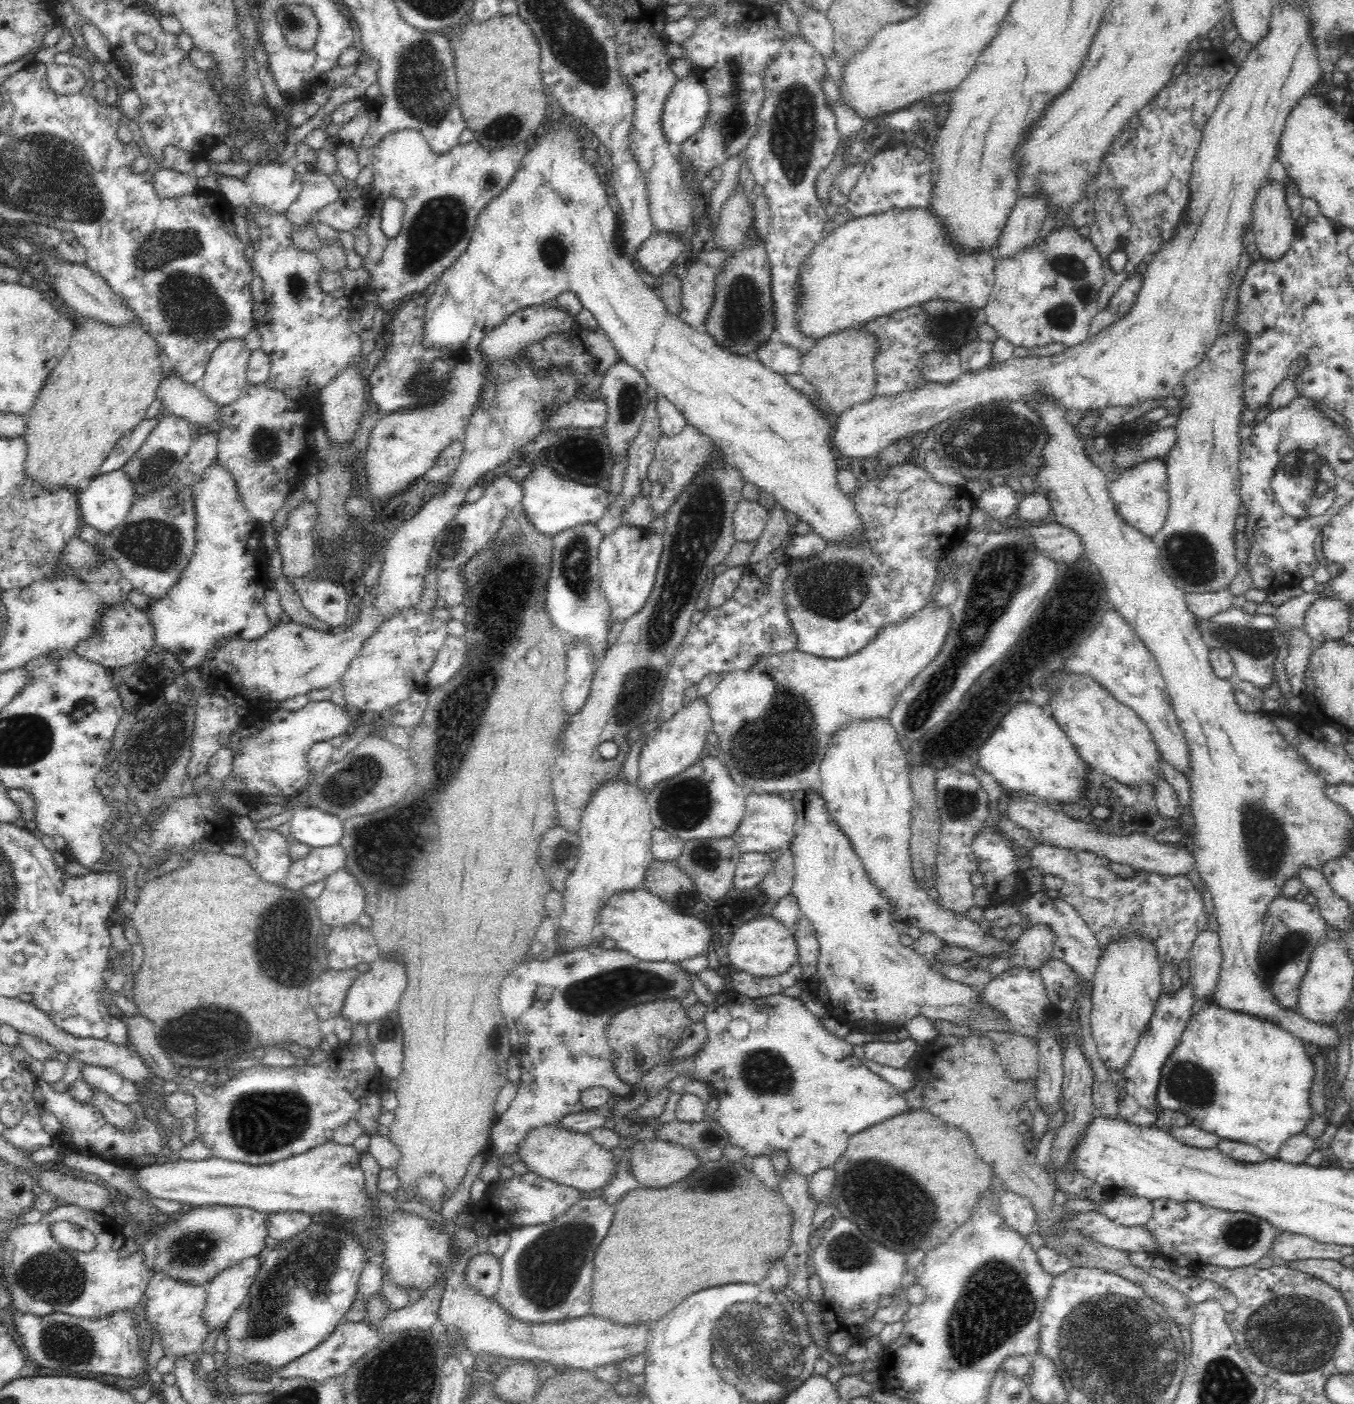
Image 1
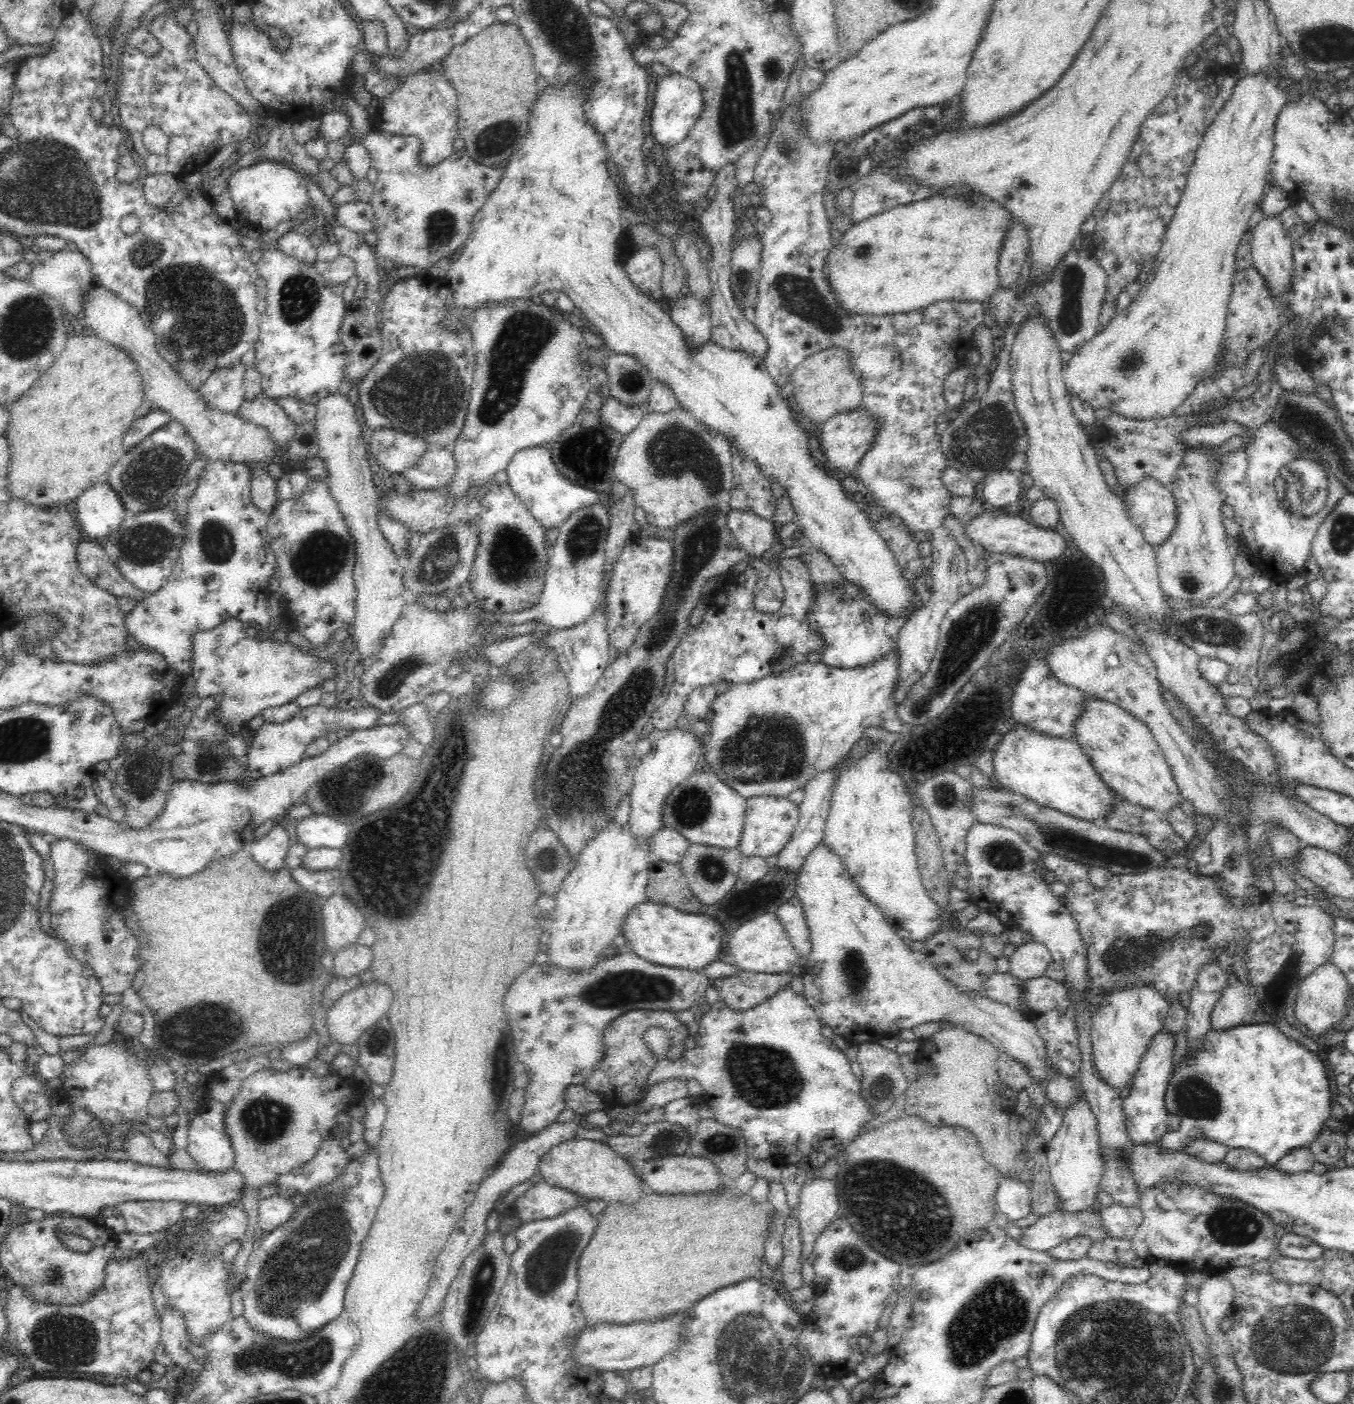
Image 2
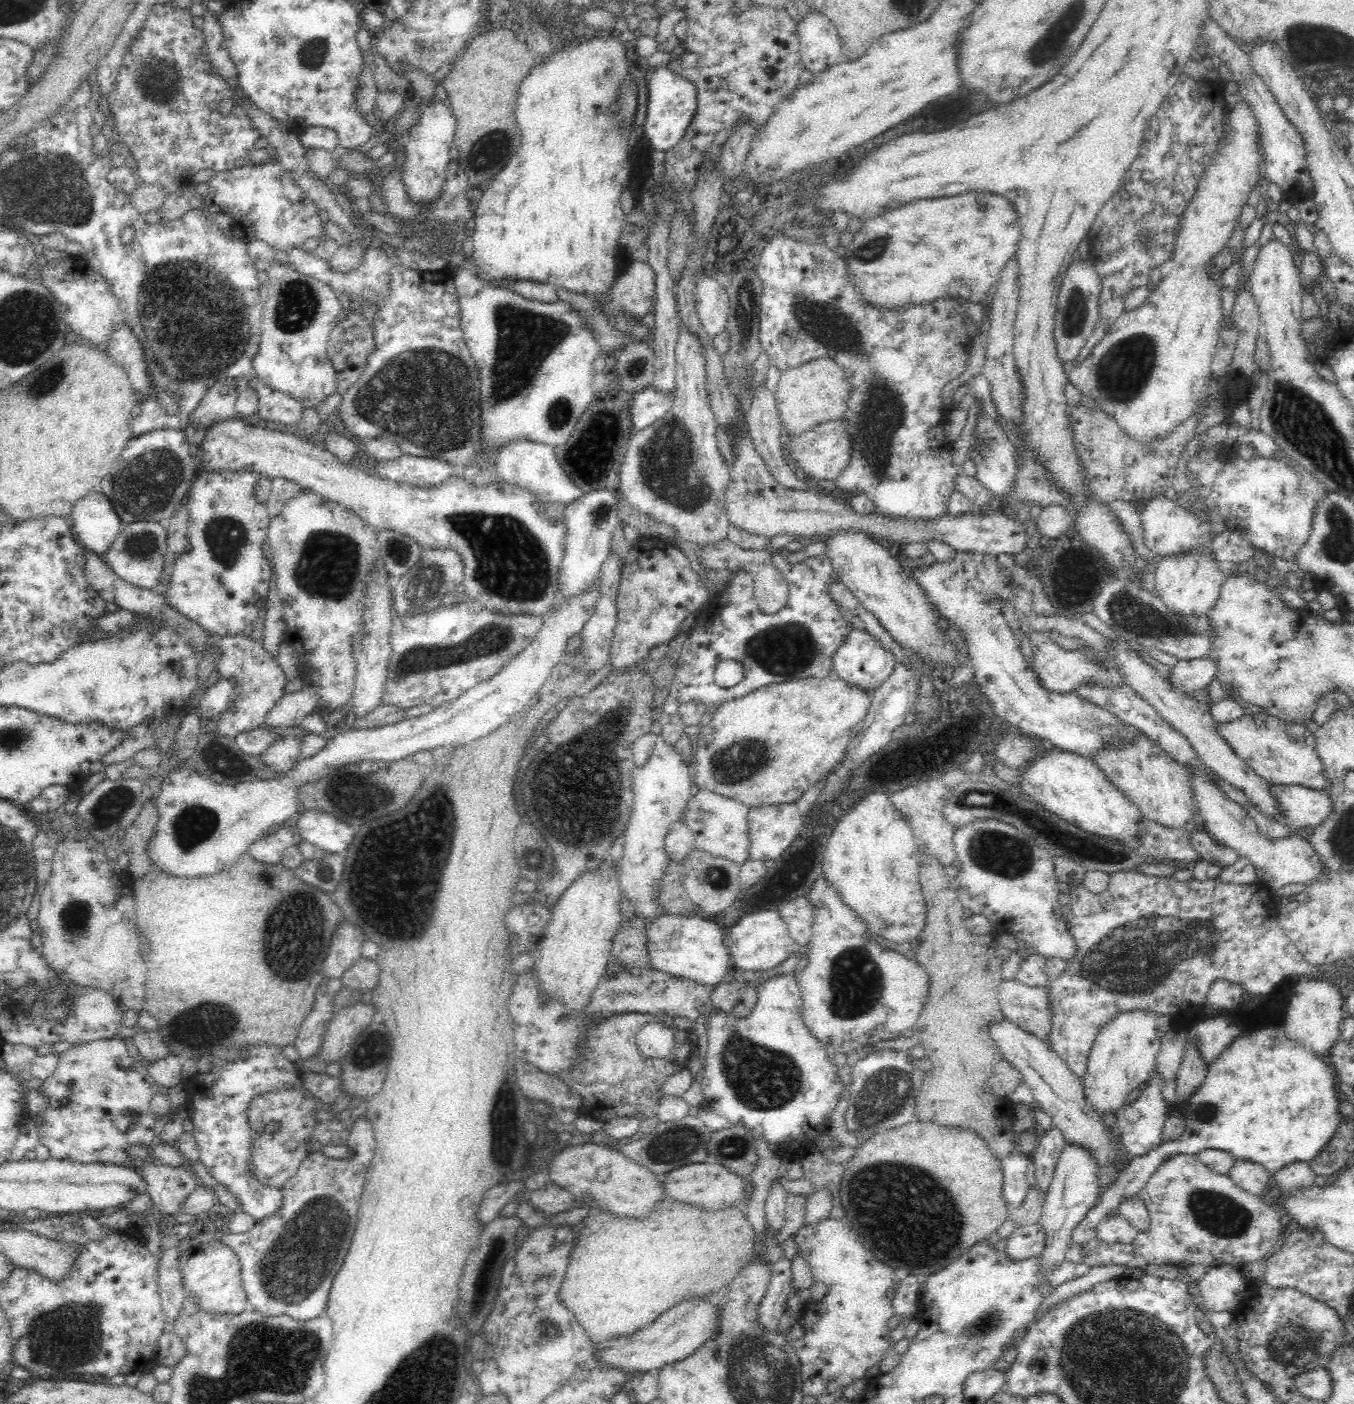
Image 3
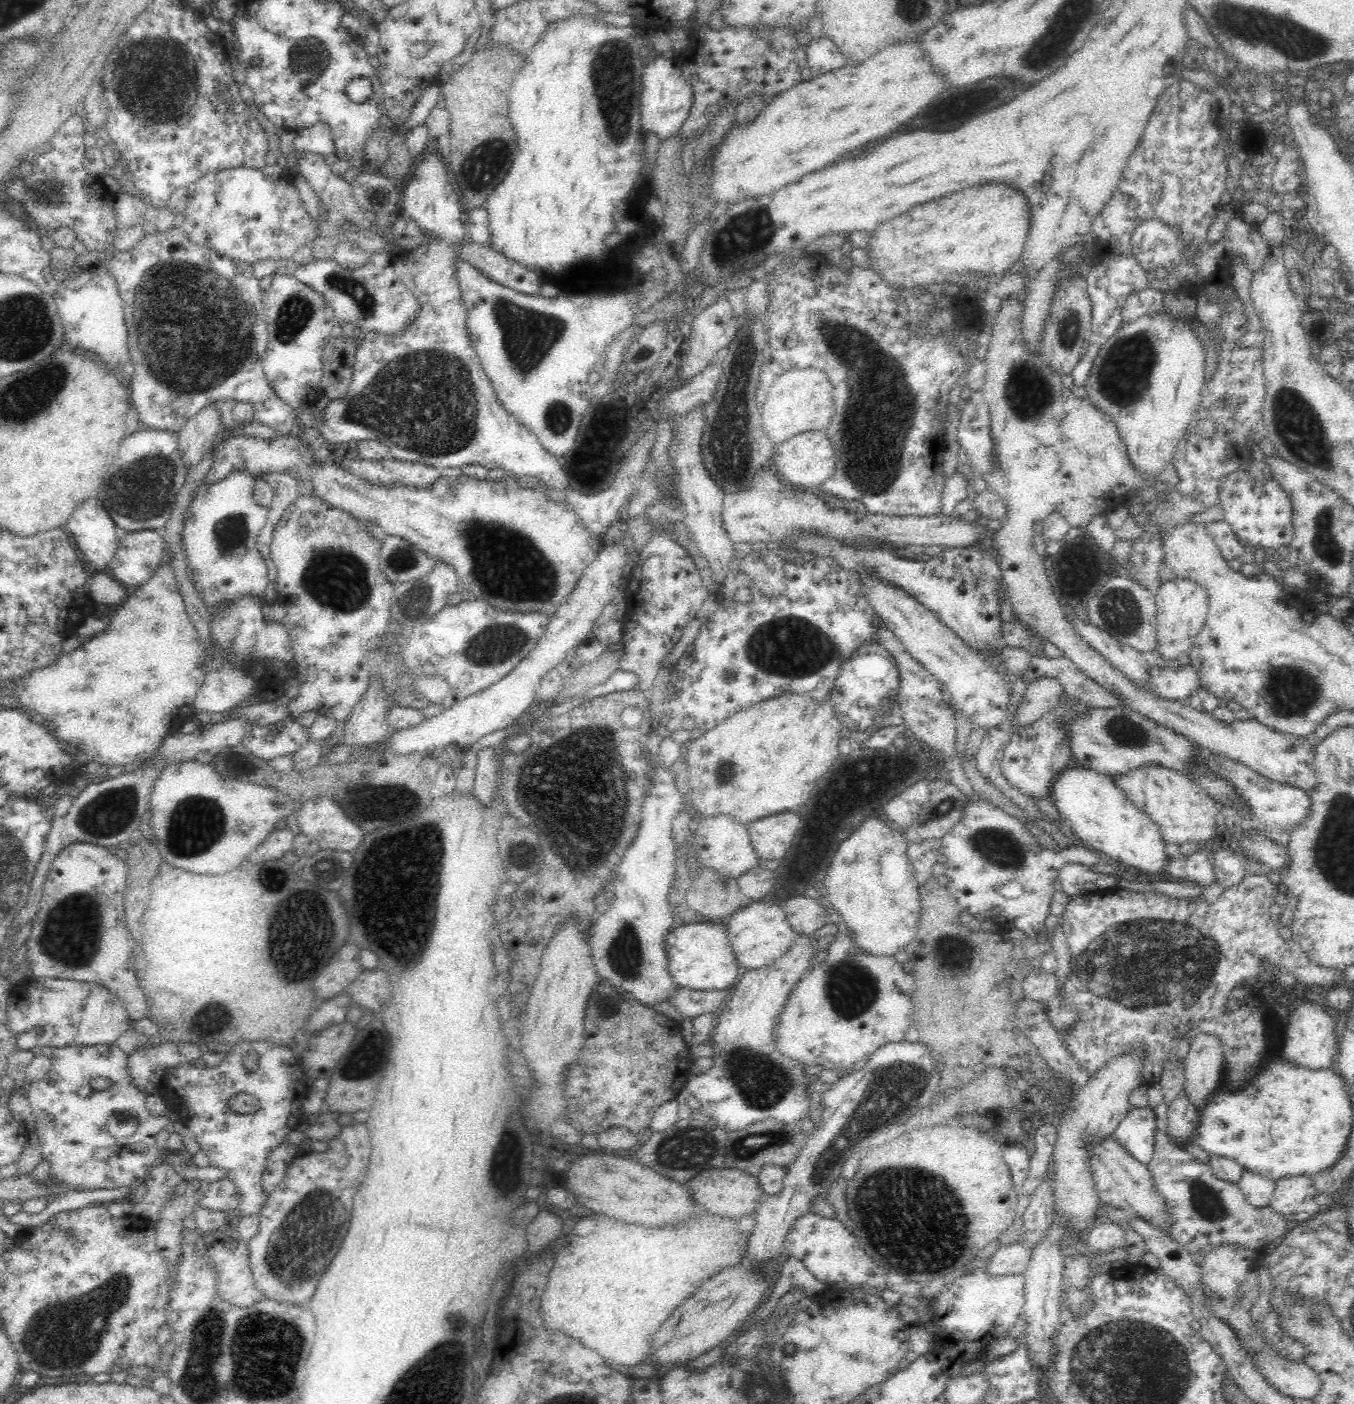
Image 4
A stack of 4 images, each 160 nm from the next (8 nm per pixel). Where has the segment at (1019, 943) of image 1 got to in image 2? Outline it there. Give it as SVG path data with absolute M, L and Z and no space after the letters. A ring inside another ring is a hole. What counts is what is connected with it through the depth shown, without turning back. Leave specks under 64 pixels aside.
M1036 942L1017 946L1009 960L1009 971L1020 981L1044 977L1046 969L1053 962L1048 949Z

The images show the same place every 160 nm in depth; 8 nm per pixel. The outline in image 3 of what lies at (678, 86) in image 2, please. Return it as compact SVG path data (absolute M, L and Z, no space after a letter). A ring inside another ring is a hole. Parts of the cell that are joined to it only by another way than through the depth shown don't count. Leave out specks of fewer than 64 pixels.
M667 66L650 67L645 72L646 84L648 87L647 111L644 122L645 138L656 150L670 150L676 146L694 116L697 108L696 87L682 75L672 72Z

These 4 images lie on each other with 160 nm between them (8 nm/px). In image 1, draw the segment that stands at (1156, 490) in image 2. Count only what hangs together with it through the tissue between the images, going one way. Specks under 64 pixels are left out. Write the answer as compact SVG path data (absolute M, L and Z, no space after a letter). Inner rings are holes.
M1150 459L1126 469L1118 480L1109 482L1110 496L1119 515L1137 531L1154 538L1166 522L1169 511L1167 469L1164 461Z

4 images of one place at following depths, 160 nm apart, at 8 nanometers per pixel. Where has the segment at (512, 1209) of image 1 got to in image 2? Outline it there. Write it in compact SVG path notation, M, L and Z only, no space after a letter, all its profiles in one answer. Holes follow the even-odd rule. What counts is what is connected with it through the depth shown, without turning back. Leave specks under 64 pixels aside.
M541 1180L516 1201L514 1215L524 1223L548 1220L578 1206L576 1193L551 1186Z

